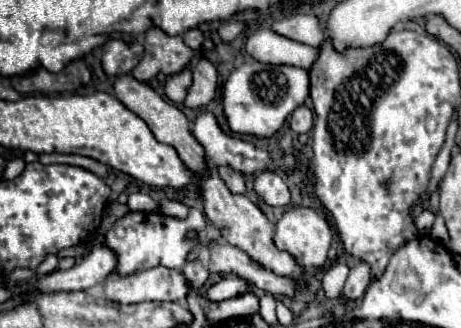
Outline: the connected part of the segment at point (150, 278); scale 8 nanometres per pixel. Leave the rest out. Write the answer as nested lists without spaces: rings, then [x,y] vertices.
[[[152,267],[140,274],[119,276],[112,273],[106,279],[106,295],[118,303],[144,303],[144,301],[180,301],[192,285],[186,281],[182,271],[168,267]]]

